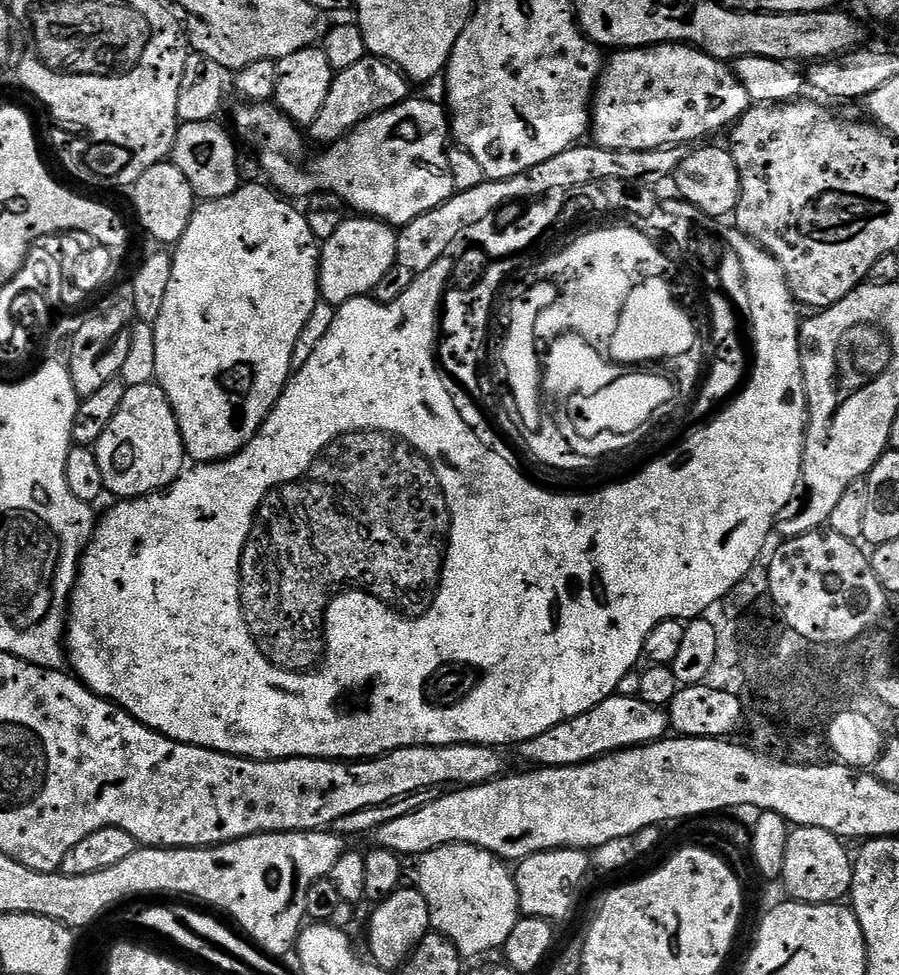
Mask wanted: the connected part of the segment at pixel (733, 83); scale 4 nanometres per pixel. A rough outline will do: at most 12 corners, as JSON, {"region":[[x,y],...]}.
{"region":[[691,44],[616,50],[592,98],[610,150],[692,146],[750,101]]}

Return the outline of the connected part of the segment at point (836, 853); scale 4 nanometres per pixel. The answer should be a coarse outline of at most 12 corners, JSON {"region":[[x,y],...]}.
{"region":[[793,827],[782,885],[801,904],[852,891],[853,857],[821,828]]}

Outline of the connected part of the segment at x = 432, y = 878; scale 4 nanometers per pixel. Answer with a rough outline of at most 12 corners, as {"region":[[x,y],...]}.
{"region":[[447,844],[419,857],[432,928],[464,958],[522,918],[513,869]]}

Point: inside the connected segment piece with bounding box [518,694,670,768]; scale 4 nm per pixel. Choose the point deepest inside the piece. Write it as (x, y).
(619, 722)

